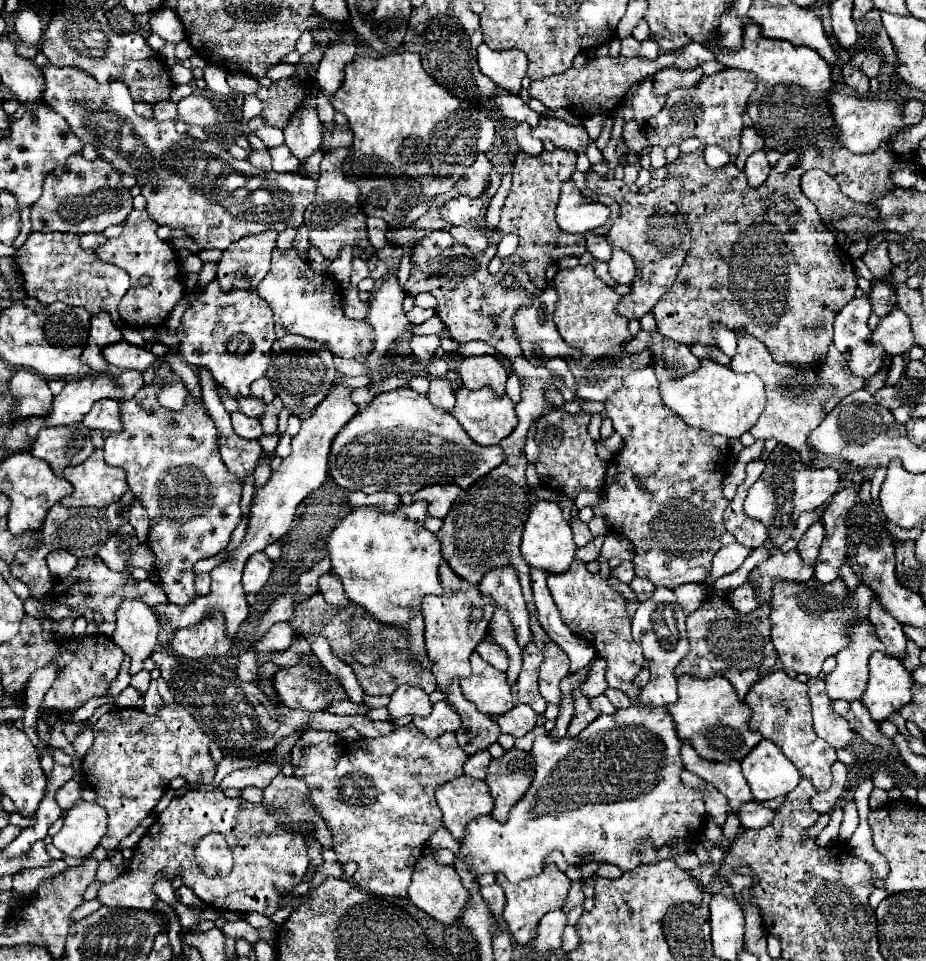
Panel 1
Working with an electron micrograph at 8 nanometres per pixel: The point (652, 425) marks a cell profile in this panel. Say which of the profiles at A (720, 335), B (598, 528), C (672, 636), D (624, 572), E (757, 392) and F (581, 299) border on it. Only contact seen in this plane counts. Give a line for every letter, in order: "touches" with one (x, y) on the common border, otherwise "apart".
A: apart
B: touches (604, 518)
C: touches (664, 587)
D: touches (633, 568)
E: touches (677, 413)
F: touches (623, 379)

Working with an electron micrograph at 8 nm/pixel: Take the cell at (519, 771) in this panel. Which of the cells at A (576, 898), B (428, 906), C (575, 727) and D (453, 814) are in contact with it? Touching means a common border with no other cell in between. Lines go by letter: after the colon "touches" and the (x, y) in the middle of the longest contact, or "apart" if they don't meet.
A: apart
B: apart
C: apart
D: touches (490, 795)

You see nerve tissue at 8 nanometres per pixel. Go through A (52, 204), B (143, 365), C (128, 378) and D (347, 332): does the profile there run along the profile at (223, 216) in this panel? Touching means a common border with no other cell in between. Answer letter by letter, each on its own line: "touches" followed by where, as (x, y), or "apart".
A: touches (111, 165)
B: apart
C: apart
D: touches (268, 270)

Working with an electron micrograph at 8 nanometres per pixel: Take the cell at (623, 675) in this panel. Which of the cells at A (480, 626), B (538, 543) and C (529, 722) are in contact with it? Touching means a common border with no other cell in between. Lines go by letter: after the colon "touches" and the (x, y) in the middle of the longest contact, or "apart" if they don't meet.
A: apart
B: touches (563, 572)
C: apart

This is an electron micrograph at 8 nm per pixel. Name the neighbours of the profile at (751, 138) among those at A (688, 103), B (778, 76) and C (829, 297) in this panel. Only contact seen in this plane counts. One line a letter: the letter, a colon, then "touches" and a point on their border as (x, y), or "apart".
A: touches (740, 142)
B: touches (760, 135)
C: touches (737, 167)

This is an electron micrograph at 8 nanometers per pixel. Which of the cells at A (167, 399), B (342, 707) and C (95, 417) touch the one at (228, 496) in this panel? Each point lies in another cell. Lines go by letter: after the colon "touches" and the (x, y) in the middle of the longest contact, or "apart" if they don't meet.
A: touches (167, 407)
B: apart
C: touches (119, 420)

